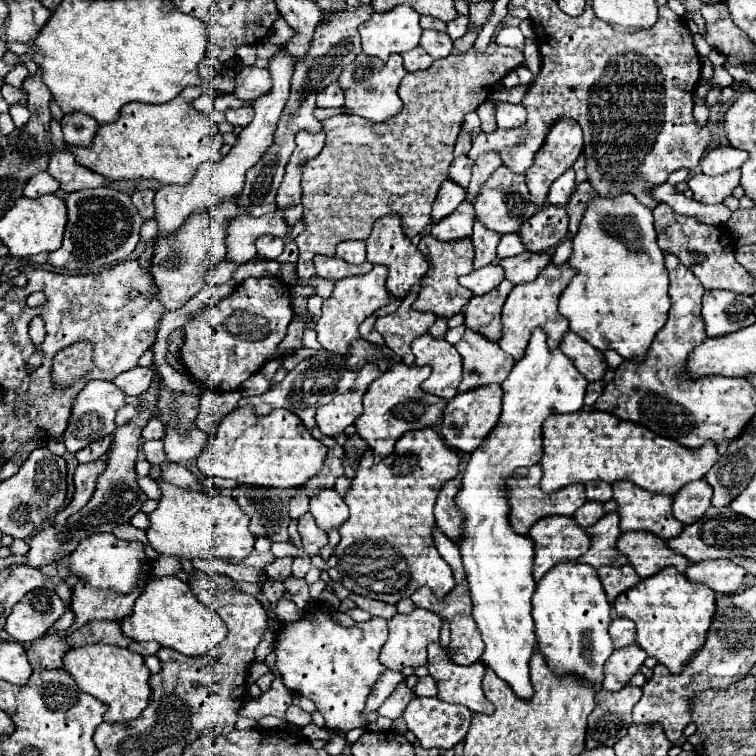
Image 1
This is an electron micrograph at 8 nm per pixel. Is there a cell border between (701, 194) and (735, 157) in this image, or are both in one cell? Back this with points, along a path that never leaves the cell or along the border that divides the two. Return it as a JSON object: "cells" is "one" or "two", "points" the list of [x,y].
{"cells":"two","points":[[702,173],[707,174],[708,176],[719,176],[720,174],[728,173],[730,170],[741,169]]}

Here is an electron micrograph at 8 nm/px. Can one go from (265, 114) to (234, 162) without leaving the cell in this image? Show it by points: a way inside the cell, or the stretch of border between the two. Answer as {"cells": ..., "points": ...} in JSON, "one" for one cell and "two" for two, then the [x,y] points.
{"cells":"one","points":[[250,138]]}

